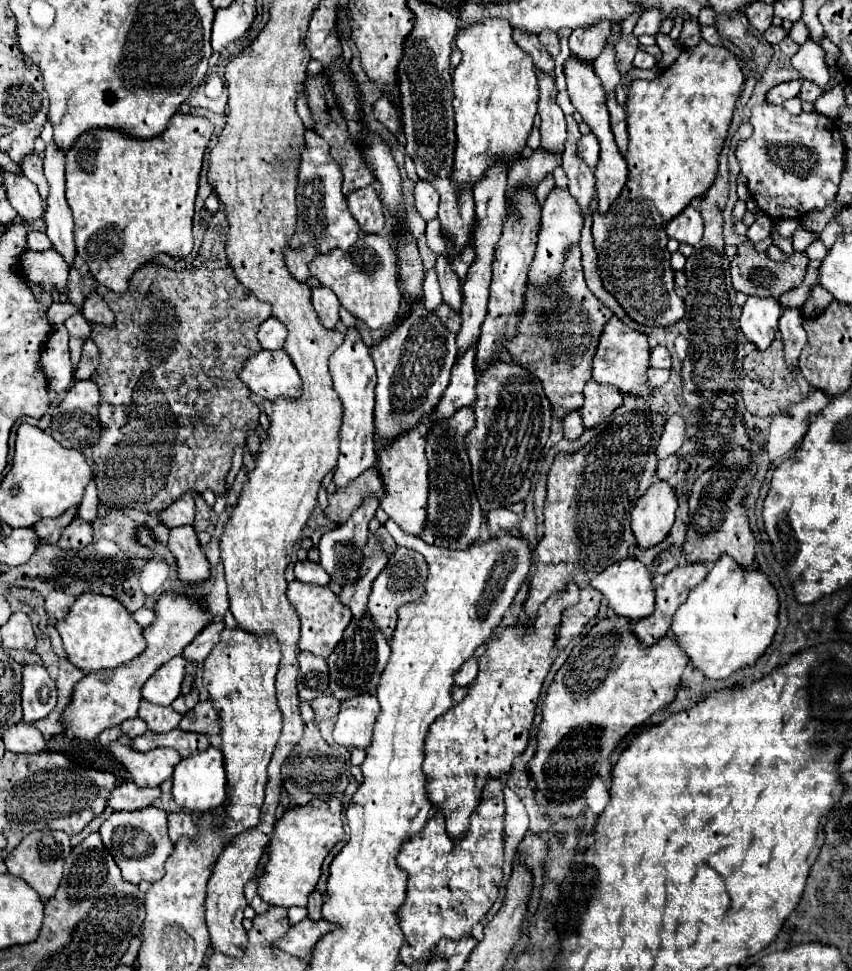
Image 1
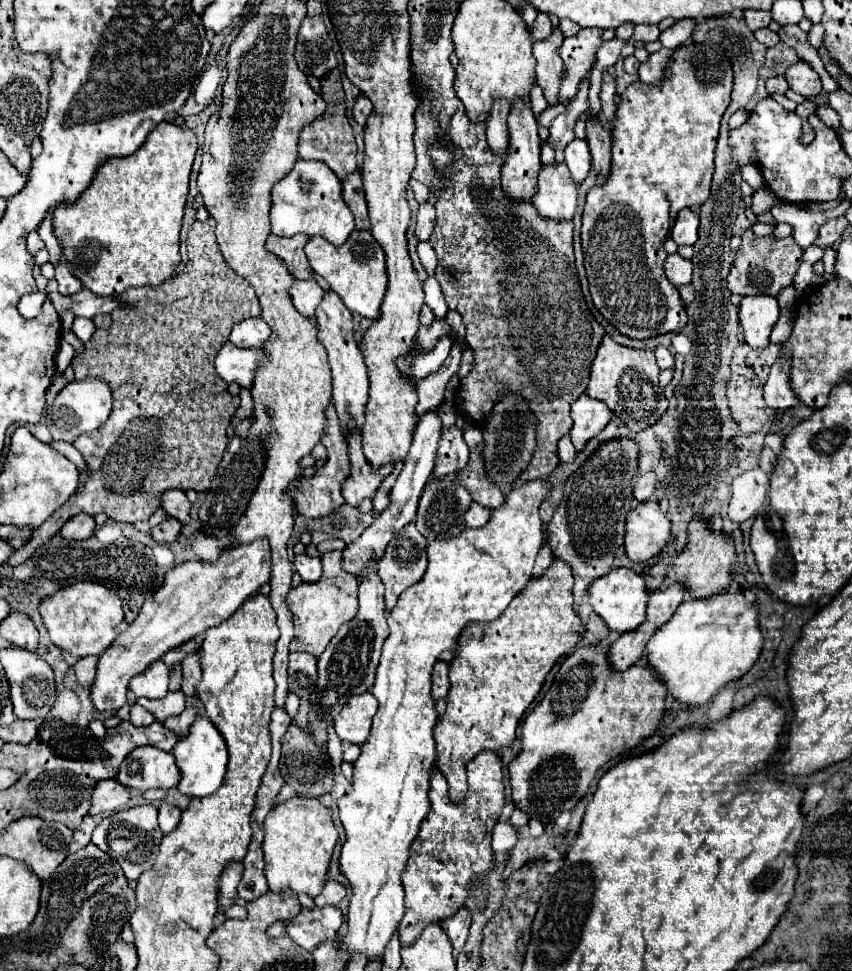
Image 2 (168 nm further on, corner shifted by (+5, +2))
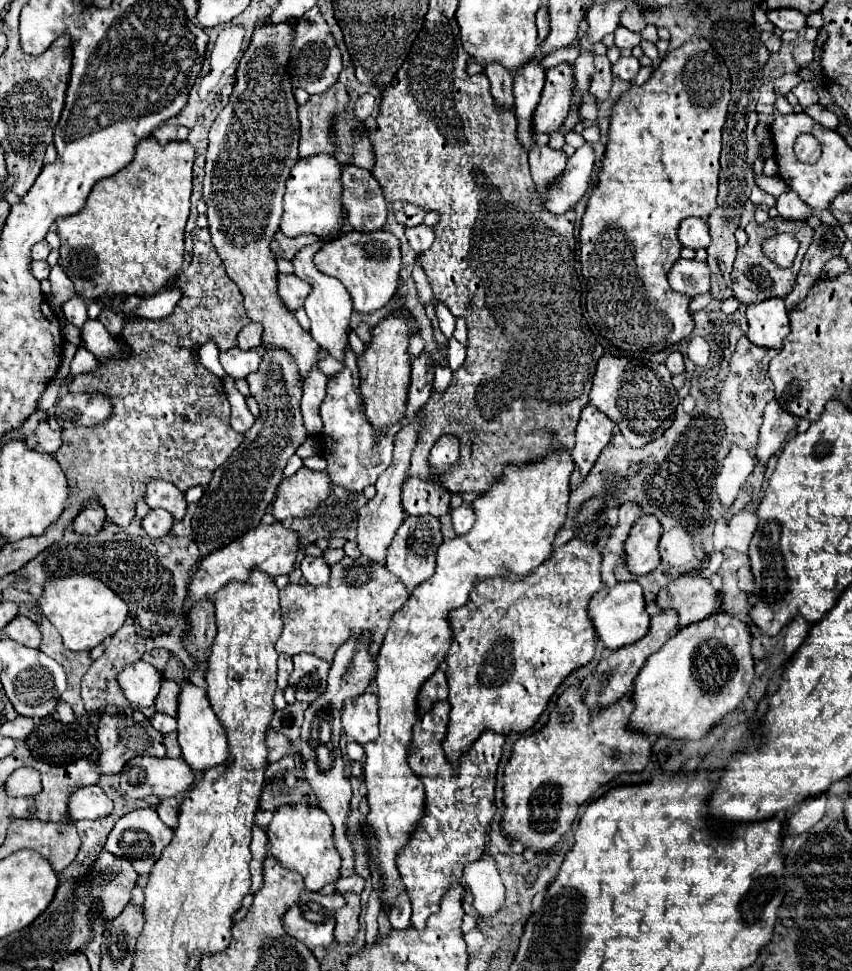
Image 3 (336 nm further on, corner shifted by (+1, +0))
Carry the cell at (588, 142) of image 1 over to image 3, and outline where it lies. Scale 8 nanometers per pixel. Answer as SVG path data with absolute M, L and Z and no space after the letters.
M585 143L575 151L573 157L569 157L567 171L563 173L563 179L559 179L555 187L551 187L551 195L547 199L541 197L543 205L551 213L565 213L567 209L573 209L589 187L593 165L595 165L593 147L591 143Z

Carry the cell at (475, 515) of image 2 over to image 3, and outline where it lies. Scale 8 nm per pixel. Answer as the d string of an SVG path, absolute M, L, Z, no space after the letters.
M463 503L461 507L451 511L451 519L453 519L453 529L457 531L457 535L463 535L463 533L467 533L473 527L475 511L473 511L471 505Z

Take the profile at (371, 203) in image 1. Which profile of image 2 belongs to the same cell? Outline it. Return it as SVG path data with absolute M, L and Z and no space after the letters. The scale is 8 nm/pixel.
M359 171L349 173L341 185L343 185L343 199L355 217L355 227L357 229L369 229L369 217L367 217L367 203L365 203L361 173Z

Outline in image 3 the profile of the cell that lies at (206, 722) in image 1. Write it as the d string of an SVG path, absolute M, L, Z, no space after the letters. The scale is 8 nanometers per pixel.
M171 731L165 735L165 747L167 747L167 757L181 757L179 743L177 743L177 731Z

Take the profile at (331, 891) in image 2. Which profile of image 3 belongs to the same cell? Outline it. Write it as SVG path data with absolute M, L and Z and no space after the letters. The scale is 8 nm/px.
M351 875L351 877L345 877L345 879L339 879L337 883L335 883L335 893L339 893L339 895L343 895L343 893L347 893L347 891L353 891L353 893L361 893L363 891L363 879L359 877L359 875Z

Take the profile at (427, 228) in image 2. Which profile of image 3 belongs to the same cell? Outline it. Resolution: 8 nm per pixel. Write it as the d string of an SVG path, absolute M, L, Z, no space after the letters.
M421 223L421 225L415 225L415 227L407 227L405 235L407 235L409 245L413 247L415 253L427 251L427 249L433 245L433 241L435 241L435 231L433 231L433 227L427 227L427 225L423 225L423 223Z

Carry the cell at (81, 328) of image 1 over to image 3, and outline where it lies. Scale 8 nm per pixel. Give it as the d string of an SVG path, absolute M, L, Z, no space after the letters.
M87 319L87 323L81 329L81 337L83 337L85 349L89 349L97 359L111 357L111 355L123 357L127 351L113 335L107 333L103 323L97 319Z

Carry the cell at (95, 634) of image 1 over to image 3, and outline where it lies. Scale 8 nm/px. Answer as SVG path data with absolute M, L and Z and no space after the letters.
M69 575L67 579L53 579L45 585L39 607L61 633L63 645L71 651L89 651L101 645L119 631L127 617L127 605L123 599L91 575Z

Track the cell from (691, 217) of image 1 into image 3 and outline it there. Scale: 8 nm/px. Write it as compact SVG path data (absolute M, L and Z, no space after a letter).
M687 217L679 227L679 241L683 247L689 247L693 251L707 247L711 241L707 221L701 217Z

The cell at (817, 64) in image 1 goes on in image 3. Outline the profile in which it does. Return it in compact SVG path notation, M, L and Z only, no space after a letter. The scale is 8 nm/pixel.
M801 81L795 89L793 89L793 95L799 99L799 103L803 107L809 107L809 105L815 105L819 103L819 97L817 97L817 91L815 91L815 85L811 81Z

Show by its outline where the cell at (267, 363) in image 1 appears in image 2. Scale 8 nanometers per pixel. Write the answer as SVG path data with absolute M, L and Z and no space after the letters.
M225 343L215 359L215 369L227 383L237 383L249 389L253 385L253 373L257 363L265 357L261 349L239 349L233 343Z

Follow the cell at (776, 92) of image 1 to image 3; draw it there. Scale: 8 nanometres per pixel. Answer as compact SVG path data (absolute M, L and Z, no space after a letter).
M785 73L785 75L781 75L781 77L775 81L775 93L787 95L799 81L801 81L801 79L799 79L797 73Z

